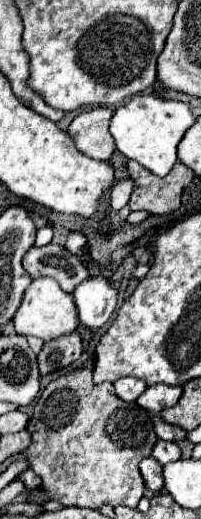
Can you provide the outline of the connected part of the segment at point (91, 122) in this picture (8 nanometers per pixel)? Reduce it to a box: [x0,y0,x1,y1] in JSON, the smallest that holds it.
[67,108,115,160]

